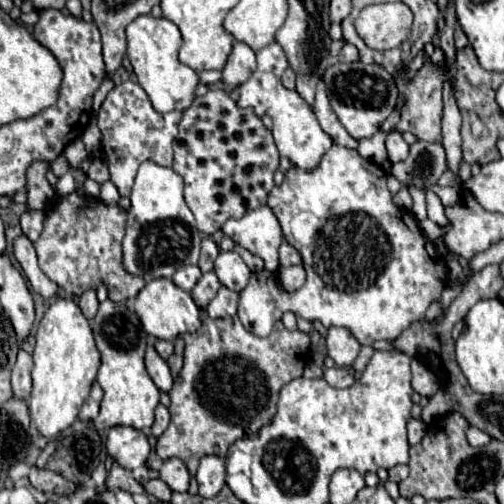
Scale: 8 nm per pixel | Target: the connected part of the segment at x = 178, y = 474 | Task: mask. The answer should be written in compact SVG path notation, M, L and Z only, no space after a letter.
M169 458L163 462L159 470L159 478L173 490L173 492L187 492L189 488L189 472L179 458Z

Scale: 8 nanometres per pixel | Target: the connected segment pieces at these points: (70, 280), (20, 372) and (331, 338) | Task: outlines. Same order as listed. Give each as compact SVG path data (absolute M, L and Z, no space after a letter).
M77 172L75 192L57 196L53 206L45 210L43 232L35 242L39 266L69 296L79 296L105 284L113 302L127 302L145 286L143 278L135 278L135 274L123 270L121 242L127 226L127 210L119 204L105 204L99 198L87 196L81 190L83 180L85 174Z
M21 348L17 354L17 362L13 366L11 384L13 384L13 394L23 400L27 400L31 392L31 368L33 368L33 356Z
M329 328L325 342L327 354L335 360L337 366L351 366L361 348L357 338L347 328Z

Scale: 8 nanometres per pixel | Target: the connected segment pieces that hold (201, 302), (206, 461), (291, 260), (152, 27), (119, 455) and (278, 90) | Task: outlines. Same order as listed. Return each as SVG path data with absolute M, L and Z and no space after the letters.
M215 272L203 274L203 276L199 278L199 282L195 284L195 288L191 290L193 302L195 302L199 308L205 308L205 306L215 298L219 286L221 286L221 282L219 282L219 278L215 276Z
M203 456L195 474L199 496L213 498L225 484L225 460L219 456Z
M283 242L283 244L279 246L279 264L281 264L281 266L301 264L301 256L299 256L299 252L297 252L293 246L289 246L287 242Z
M151 14L137 16L127 26L127 56L131 60L133 72L147 92L153 108L157 112L171 112L171 110L185 110L193 102L193 92L199 84L197 72L177 60L177 52L181 46L181 32L179 28L169 22L167 18L153 18Z
M113 426L107 434L105 446L109 456L127 470L143 466L151 452L147 436L141 430L129 426Z
M273 42L257 52L257 70L251 74L247 82L239 86L239 108L251 108L259 118L265 114L273 120L273 138L275 146L281 156L289 158L299 168L315 168L321 160L321 156L331 148L331 138L321 130L315 114L307 106L307 102L297 94L297 90L287 90L281 82L283 72L287 70L289 62L283 54L283 48Z

